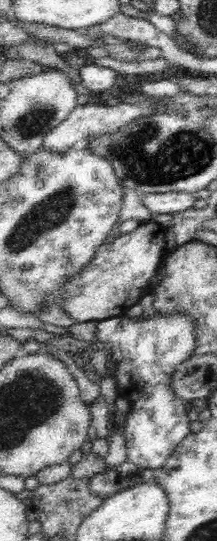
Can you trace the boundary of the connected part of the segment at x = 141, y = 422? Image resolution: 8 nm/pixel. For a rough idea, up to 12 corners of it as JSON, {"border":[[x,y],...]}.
{"border":[[186,312],[97,321],[126,398],[126,460],[154,470],[189,434],[170,387]]}

